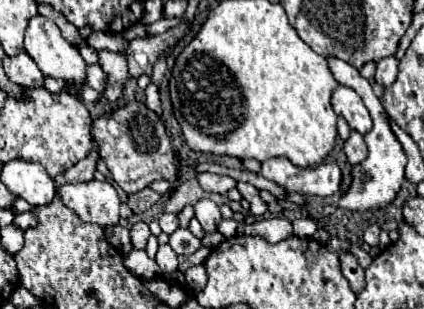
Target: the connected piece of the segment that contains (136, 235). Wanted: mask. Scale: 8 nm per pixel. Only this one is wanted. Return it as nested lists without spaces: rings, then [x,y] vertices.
[[[138,221],[130,227],[130,241],[132,241],[134,249],[144,249],[148,237],[150,237],[150,229],[144,221]]]

